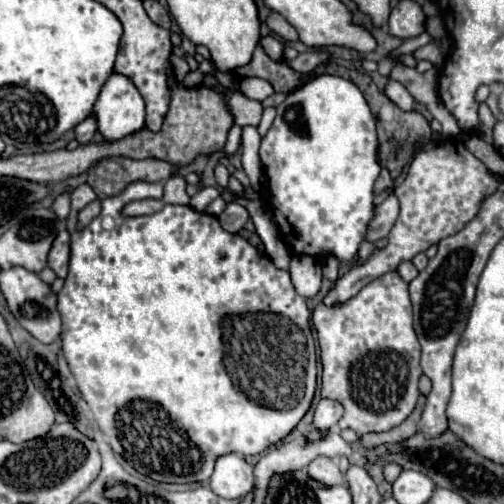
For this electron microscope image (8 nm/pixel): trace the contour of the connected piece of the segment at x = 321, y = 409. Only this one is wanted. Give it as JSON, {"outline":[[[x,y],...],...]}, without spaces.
{"outline":[[[320,399],[316,411],[314,411],[314,421],[312,421],[312,427],[316,429],[330,429],[330,427],[336,427],[336,423],[340,421],[344,413],[344,407],[340,407],[340,403],[332,401],[332,399]]]}

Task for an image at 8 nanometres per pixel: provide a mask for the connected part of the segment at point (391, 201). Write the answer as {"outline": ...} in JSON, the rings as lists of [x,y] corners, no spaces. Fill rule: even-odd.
{"outline":[[[390,195],[384,203],[380,203],[376,207],[376,215],[374,215],[374,219],[370,223],[370,231],[368,231],[368,241],[384,239],[390,233],[394,221],[398,219],[398,213],[400,213],[398,205],[400,203],[398,203],[396,195]]]}

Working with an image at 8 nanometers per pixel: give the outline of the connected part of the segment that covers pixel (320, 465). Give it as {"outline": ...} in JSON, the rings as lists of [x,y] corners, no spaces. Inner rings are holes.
{"outline":[[[316,457],[308,465],[308,475],[324,485],[342,485],[344,483],[344,475],[340,473],[338,465],[330,457]]]}

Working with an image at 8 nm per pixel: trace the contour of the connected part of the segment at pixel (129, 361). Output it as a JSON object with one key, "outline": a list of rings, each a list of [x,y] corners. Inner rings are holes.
{"outline":[[[136,181],[130,183],[120,195],[106,197],[100,201],[102,211],[98,217],[90,221],[84,231],[76,229],[76,215],[88,203],[96,201],[96,193],[88,183],[82,183],[72,193],[72,209],[66,221],[66,229],[70,233],[70,265],[68,277],[64,279],[64,287],[58,293],[58,311],[62,315],[62,353],[64,359],[78,383],[82,397],[86,399],[100,431],[106,435],[114,453],[122,455],[138,473],[148,475],[160,483],[206,483],[212,475],[214,463],[220,455],[238,453],[238,455],[256,455],[266,447],[284,439],[304,417],[308,411],[314,389],[316,389],[316,353],[314,339],[310,331],[310,309],[306,307],[304,297],[300,297],[290,281],[288,271],[278,269],[268,255],[260,253],[252,247],[244,237],[222,229],[218,217],[208,213],[198,213],[188,205],[164,205],[154,215],[140,217],[124,217],[124,197],[162,197],[162,183]],[[102,217],[114,219],[114,229],[106,231],[100,227]]]}

